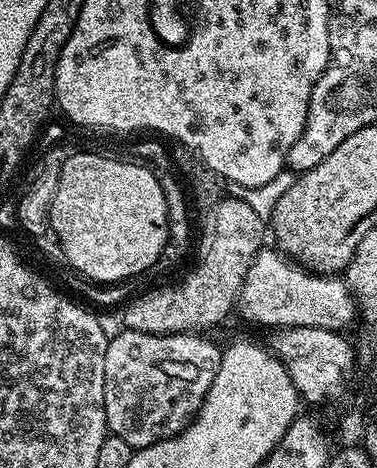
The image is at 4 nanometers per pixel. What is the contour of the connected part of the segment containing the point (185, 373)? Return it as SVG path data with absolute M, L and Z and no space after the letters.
M121 329L117 336L114 334L110 338L103 361L103 401L108 434L123 437L127 445L140 449L175 437L196 419L197 410L203 405L215 381L215 373L219 373L222 352L220 346L216 347L211 340L201 338L205 337L197 333L148 335L128 329Z

